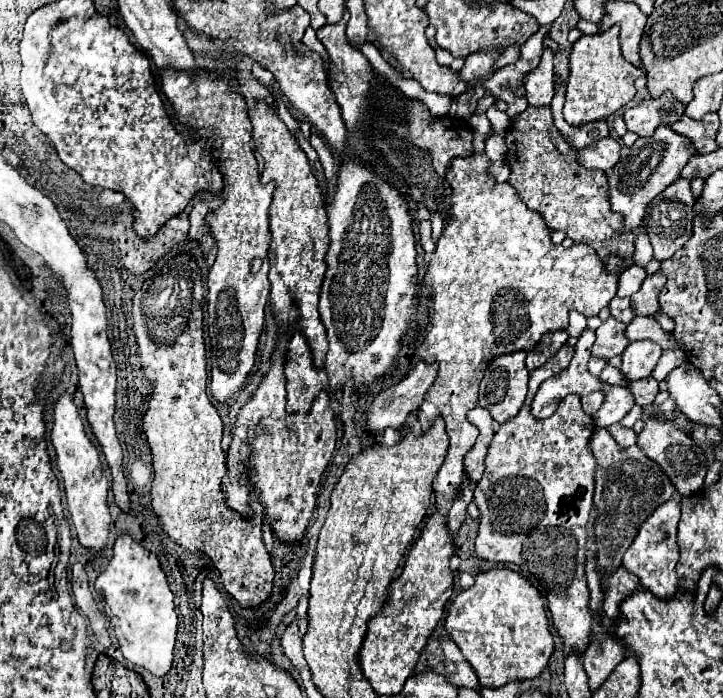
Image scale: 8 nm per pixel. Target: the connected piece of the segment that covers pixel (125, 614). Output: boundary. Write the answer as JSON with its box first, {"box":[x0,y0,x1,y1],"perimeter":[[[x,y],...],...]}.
{"box":[96,535,178,675],"perimeter":[[[118,535],[112,557],[96,579],[96,591],[104,595],[104,609],[114,625],[122,655],[130,663],[148,669],[152,675],[166,675],[172,665],[178,617],[174,611],[174,595],[160,569],[158,557],[130,535]]]}

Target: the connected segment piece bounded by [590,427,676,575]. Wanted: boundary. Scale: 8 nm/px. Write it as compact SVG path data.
M598 427L590 439L590 445L594 449L596 461L598 461L598 473L596 473L596 491L594 491L594 509L598 513L596 517L596 561L602 575L614 573L618 567L622 567L622 555L634 541L640 525L652 515L656 507L672 499L676 493L674 483L670 477L656 465L656 461L648 459L638 447L622 449L610 433L606 433L606 427Z

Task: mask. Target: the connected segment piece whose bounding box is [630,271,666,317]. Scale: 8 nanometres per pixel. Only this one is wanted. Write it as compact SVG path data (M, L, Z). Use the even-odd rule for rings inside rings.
M660 271L654 275L648 275L644 279L642 287L630 297L636 317L650 317L658 311L658 293L664 287L664 283L666 283L666 279Z

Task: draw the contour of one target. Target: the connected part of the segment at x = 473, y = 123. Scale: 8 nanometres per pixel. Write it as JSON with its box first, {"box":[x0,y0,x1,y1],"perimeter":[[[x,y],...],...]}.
{"box":[468,113,491,136],"perimeter":[[[474,113],[468,120],[472,131],[487,136],[491,133],[491,124],[485,114]]]}

